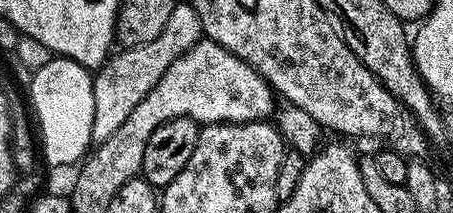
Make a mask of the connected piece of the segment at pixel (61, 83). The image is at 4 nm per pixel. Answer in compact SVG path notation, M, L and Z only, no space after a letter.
M53 56L41 68L32 71L30 78L33 79L29 82L27 102L35 115L39 150L41 146L46 164L69 166L72 162L80 163L93 142L94 96L90 71L68 58Z

